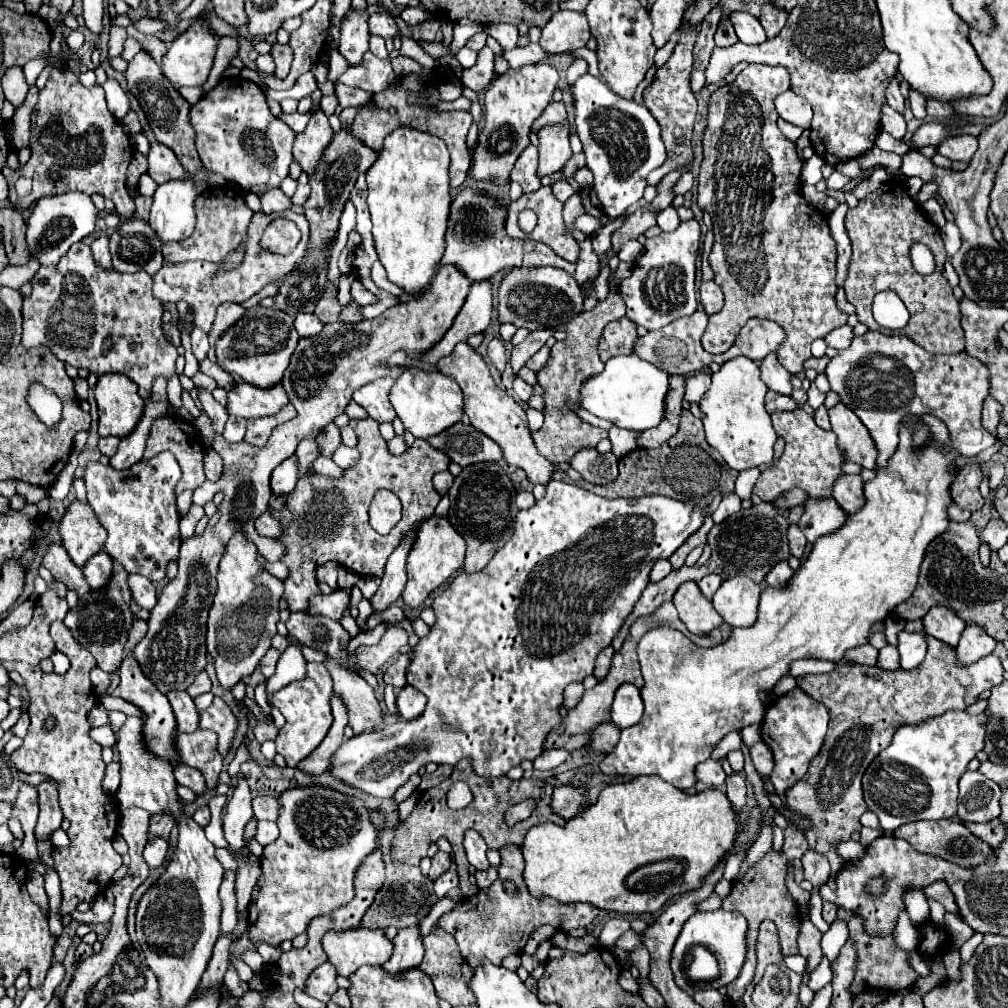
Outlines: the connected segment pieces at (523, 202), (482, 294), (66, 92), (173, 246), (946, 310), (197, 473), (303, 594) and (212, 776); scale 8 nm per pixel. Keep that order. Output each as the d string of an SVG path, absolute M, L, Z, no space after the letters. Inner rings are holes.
M541 186L537 192L523 194L523 198L509 204L509 214L507 214L505 228L507 228L511 238L521 238L523 236L523 230L517 224L517 214L523 208L535 210L537 218L539 218L537 228L529 234L531 240L545 242L553 250L559 250L561 256L577 260L577 256L579 256L577 240L573 238L573 234L567 232L567 226L565 226L563 216L561 216L563 204L553 196L551 186Z
M487 280L475 282L471 286L471 292L469 292L461 312L457 314L453 326L447 330L447 334L435 346L431 346L421 356L421 360L429 362L429 364L435 364L439 358L451 354L457 342L465 342L469 336L473 336L477 332L483 332L489 326L491 310L493 310L491 286L487 284Z
M55 66L31 114L31 158L17 170L3 166L1 174L33 178L33 194L17 198L15 204L19 206L31 206L43 196L83 192L87 196L101 194L111 198L121 218L133 218L135 204L125 188L125 172L131 158L133 146L129 134L109 112L103 88L99 84L85 88L75 72ZM87 132L97 132L99 138L83 138Z
M209 186L207 190L203 190L195 200L195 210L197 222L193 234L181 242L163 244L161 252L167 262L187 262L187 260L221 262L221 258L225 258L231 250L237 248L237 242L241 242L241 234L247 232L247 226L253 216L251 208L243 200L243 194L229 186Z
M887 180L879 190L867 194L855 208L849 208L845 218L845 228L853 244L853 256L849 264L849 276L845 280L847 300L857 308L859 322L867 324L869 330L879 330L887 336L903 334L913 338L931 354L957 354L965 348L963 328L959 324L959 302L953 296L949 282L943 276L945 248L939 228L929 222L921 206L905 192L905 184L899 180ZM913 242L921 242L931 248L935 256L935 272L921 276L915 272L909 250ZM881 290L893 290L907 306L911 320L901 330L887 330L875 324L871 314L873 296Z
M165 414L165 416L153 420L151 430L149 430L149 438L147 438L147 446L145 446L145 452L143 452L143 460L151 458L153 454L157 454L161 450L173 452L177 462L181 464L183 478L179 480L179 484L175 488L177 494L181 494L183 490L195 490L197 486L201 486L205 482L205 474L203 474L203 452L205 452L205 446L203 446L203 440L201 440L197 428L191 422L187 422L187 420L183 420L183 418L175 416L175 414Z
M373 418L365 420L351 420L349 426L357 434L359 442L359 452L361 460L357 466L345 470L345 476L341 480L331 480L325 476L315 476L311 474L305 482L297 482L297 488L287 494L287 508L285 510L269 510L273 516L281 518L285 526L285 534L281 540L287 546L283 562L291 570L291 578L285 580L285 598L289 602L289 610L307 610L309 608L309 598L321 594L319 588L311 588L313 582L311 578L311 562L313 566L319 566L321 562L335 560L335 562L355 562L355 572L359 576L369 576L369 578L381 578L385 558L393 552L393 546L397 546L397 538L401 538L401 530L409 530L417 518L431 518L437 502L441 496L433 488L433 474L447 470L449 458L445 452L433 448L427 440L415 440L415 444L403 452L401 456L395 456L387 450L385 438L379 434L379 424L373 422ZM387 488L399 496L402 505L402 519L387 534L379 536L371 526L367 518L367 508L369 502L375 494L375 490ZM299 530L315 530L313 536L309 538L309 548L307 548L307 558L305 558L305 548L301 552L303 564L299 564ZM317 530L329 530L325 538L319 536Z
M209 730L177 734L177 750L181 752L183 762L197 768L207 778L209 790L213 790L223 768L223 758L217 752L217 734Z

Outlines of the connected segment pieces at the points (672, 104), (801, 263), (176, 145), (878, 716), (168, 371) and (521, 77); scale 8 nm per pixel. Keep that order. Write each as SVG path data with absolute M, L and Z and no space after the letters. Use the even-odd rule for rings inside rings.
M683 22L683 34L681 34L679 42L675 44L675 50L673 50L671 58L667 60L667 64L663 68L659 68L655 72L653 82L643 90L645 106L657 118L657 122L661 126L661 138L663 138L663 142L667 146L667 160L663 162L661 168L657 168L655 172L649 174L649 178L647 178L649 186L657 184L667 172L689 164L691 158L693 158L691 132L693 132L693 122L695 122L695 114L697 114L697 100L695 100L695 94L693 94L693 90L689 86L689 74L691 74L691 64L693 64L691 50L693 50L695 38L697 38L695 28L693 26L685 28L685 22Z
M749 64L735 82L711 94L709 124L703 136L705 160L699 172L697 206L711 214L715 244L709 254L709 264L715 272L715 282L723 288L725 306L721 312L709 316L701 342L707 352L721 354L735 342L735 336L751 316L769 318L779 322L787 332L785 342L777 350L777 360L789 374L797 374L803 370L803 362L811 358L811 342L847 324L849 314L841 312L835 300L837 250L827 218L805 200L801 192L803 160L799 160L795 144L777 128L779 116L773 100L785 90L789 90L789 72L785 68Z
M139 52L129 62L125 78L127 78L129 92L135 94L137 100L141 102L141 106L149 118L149 124L155 132L157 142L169 146L175 152L175 156L179 158L179 162L185 166L185 170L201 170L203 166L201 166L201 160L195 150L195 130L189 122L189 108L191 106L183 100L179 90L173 88L173 84L167 78L163 78L157 62L147 52Z
M925 636L925 640L928 644L927 656L913 670L899 668L899 670L887 672L877 666L861 666L861 664L847 666L845 662L841 662L829 674L805 674L805 676L797 678L797 684L805 692L809 692L819 702L825 702L825 706L829 706L831 722L829 722L829 732L827 732L823 748L813 758L805 778L801 778L801 782L797 782L797 786L791 786L785 792L785 802L791 812L803 814L813 822L813 828L805 828L803 834L805 834L811 850L827 856L827 860L831 864L831 876L835 876L837 872L841 872L845 868L845 860L835 852L835 846L841 842L847 842L853 832L861 830L859 816L867 810L865 800L863 800L863 790L861 790L861 778L863 778L867 766L873 762L873 758L891 744L893 734L905 724L917 724L927 718L941 716L947 710L965 710L967 706L977 702L977 696L983 690L991 690L993 686L1003 682L1003 666L1001 666L999 656L991 654L987 658L981 658L973 666L957 666L955 650L951 646L945 646L943 642L939 642L933 636Z
M77 242L71 246L69 254L61 258L57 266L39 268L37 274L31 280L33 292L29 298L23 300L23 346L35 348L35 346L47 346L61 362L71 364L75 368L87 368L89 372L103 376L109 372L125 374L139 386L141 398L149 400L149 390L153 386L153 378L163 376L169 378L175 374L175 360L177 350L161 330L161 316L163 316L163 304L153 298L151 290L151 276L145 272L137 274L121 274L117 270L101 270L91 256L91 250L87 244ZM111 338L113 348L103 354L103 340Z
M549 64L521 66L521 72L503 74L491 82L485 92L485 128L471 152L469 178L493 180L495 184L509 184L509 174L517 156L529 146L531 124L541 116L551 102L551 94L557 86L557 70Z

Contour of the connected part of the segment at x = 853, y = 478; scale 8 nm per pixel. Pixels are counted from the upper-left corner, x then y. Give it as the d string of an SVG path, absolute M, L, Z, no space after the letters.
M843 474L833 486L833 498L843 508L845 514L855 514L863 508L863 478L859 474Z

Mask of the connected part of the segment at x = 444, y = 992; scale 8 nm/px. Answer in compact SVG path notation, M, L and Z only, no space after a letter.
M437 926L431 930L431 934L427 938L423 938L423 946L425 946L425 956L419 964L419 970L423 970L425 974L429 974L435 992L439 998L451 1002L451 1006L461 1006L461 1004L473 1004L475 996L469 990L469 980L473 976L473 970L469 968L469 964L461 958L459 950L457 950L457 942L455 938L445 932L445 930L437 930Z

